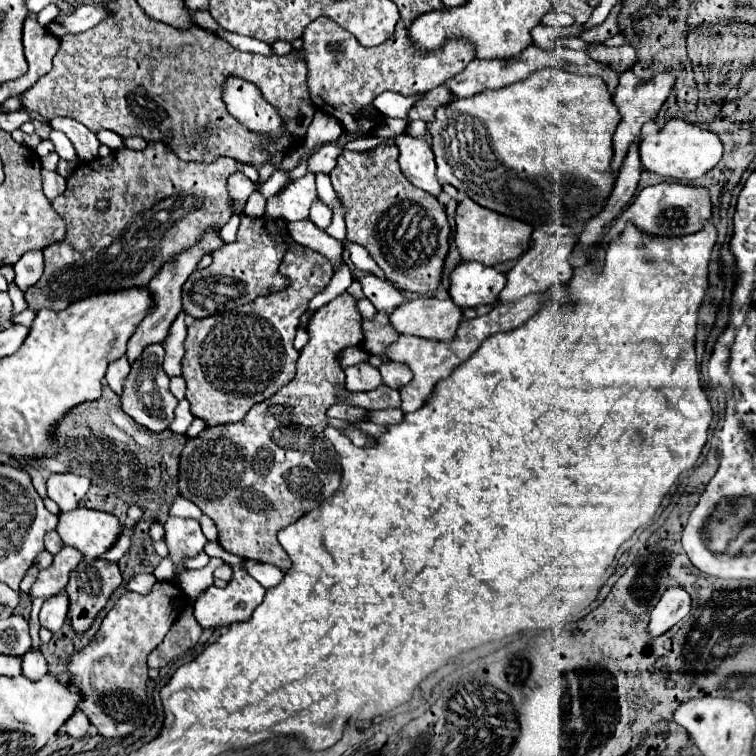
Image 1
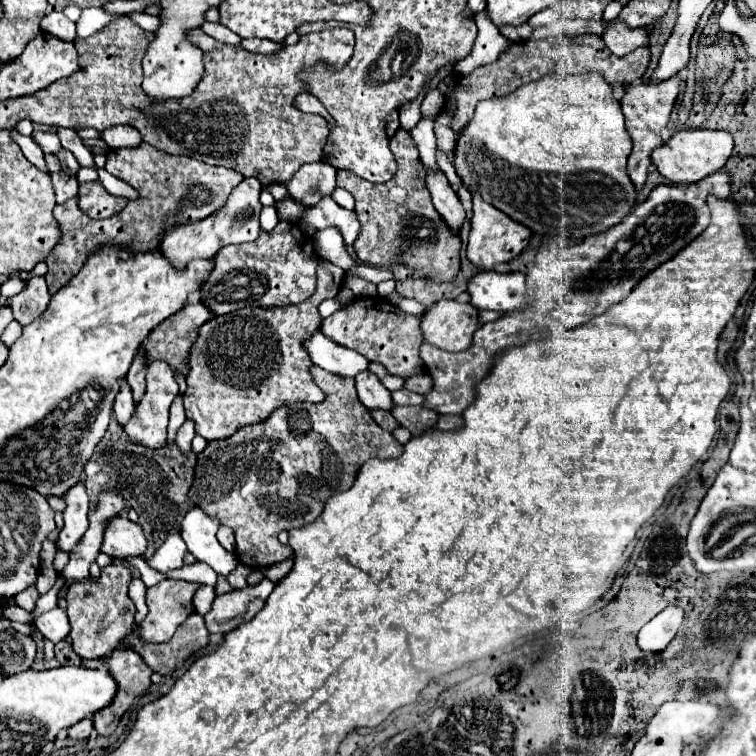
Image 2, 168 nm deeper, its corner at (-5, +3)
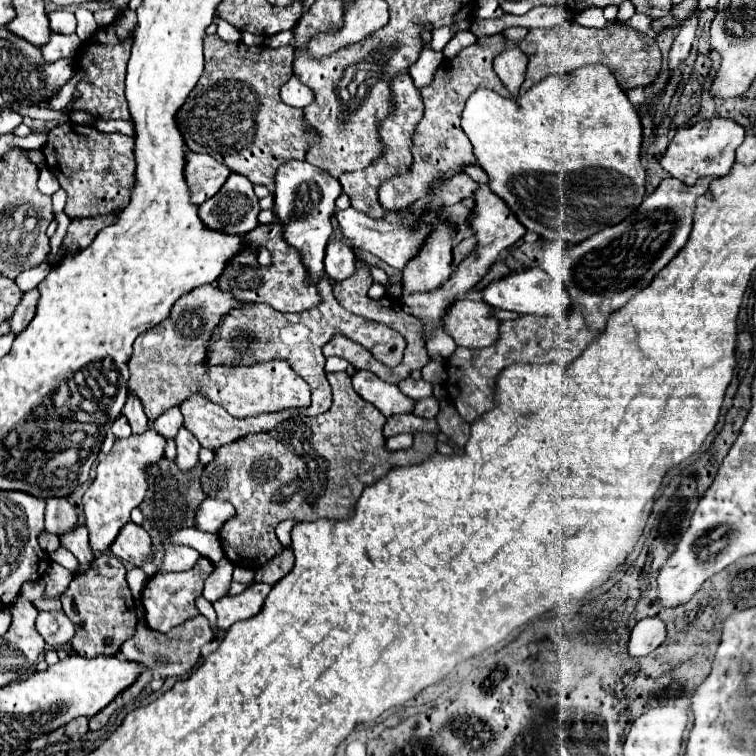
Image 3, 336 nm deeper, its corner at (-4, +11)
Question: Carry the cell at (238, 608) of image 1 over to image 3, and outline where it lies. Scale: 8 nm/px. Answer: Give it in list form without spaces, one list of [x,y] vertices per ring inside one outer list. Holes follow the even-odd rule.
[[[253,583],[241,595],[223,597],[217,603],[213,603],[213,607],[217,611],[217,627],[219,629],[229,629],[237,621],[255,617],[261,611],[269,591],[271,591],[271,585]]]

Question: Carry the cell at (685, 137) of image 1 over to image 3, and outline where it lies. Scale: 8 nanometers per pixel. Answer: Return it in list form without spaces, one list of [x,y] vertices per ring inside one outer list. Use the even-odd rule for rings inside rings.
[[[715,117],[709,121],[699,121],[693,127],[677,129],[669,149],[661,157],[661,167],[685,185],[695,185],[699,177],[725,177],[735,163],[735,149],[743,143],[743,139],[745,129],[731,119]]]

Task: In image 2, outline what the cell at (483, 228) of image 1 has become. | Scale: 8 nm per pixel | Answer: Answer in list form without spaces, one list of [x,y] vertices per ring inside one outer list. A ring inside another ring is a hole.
[[[472,193],[472,203],[474,203],[474,209],[472,209],[474,213],[472,213],[472,229],[470,229],[470,241],[466,247],[466,257],[474,265],[480,265],[482,269],[494,269],[496,265],[514,259],[526,249],[532,235],[532,231],[528,231],[526,225],[512,221],[506,213],[488,205],[478,193]]]

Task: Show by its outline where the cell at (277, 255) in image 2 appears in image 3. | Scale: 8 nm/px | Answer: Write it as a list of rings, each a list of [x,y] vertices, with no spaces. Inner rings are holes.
[[[279,221],[273,225],[259,225],[245,237],[247,241],[255,241],[255,245],[263,245],[271,249],[271,255],[275,257],[275,265],[263,267],[255,261],[255,253],[239,253],[239,257],[235,257],[235,261],[231,261],[231,265],[227,267],[227,273],[223,273],[223,277],[217,281],[219,285],[223,285],[223,289],[227,289],[229,293],[235,293],[239,301],[267,303],[273,309],[279,309],[281,313],[299,313],[299,311],[317,307],[321,303],[321,295],[317,287],[305,285],[307,269],[301,263],[299,251],[283,241],[283,229],[279,227]]]

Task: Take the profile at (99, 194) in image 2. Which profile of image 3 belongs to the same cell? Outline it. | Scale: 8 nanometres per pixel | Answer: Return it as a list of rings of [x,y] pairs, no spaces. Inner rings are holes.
[[[65,123],[49,131],[43,155],[47,169],[59,179],[67,193],[65,215],[69,219],[119,213],[129,203],[131,183],[135,181],[133,137],[121,133],[101,133],[93,129],[93,125]]]

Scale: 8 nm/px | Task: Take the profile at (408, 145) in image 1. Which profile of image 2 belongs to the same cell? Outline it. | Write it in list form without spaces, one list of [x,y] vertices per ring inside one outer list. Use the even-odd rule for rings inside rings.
[[[422,165],[422,169],[424,169],[424,181],[426,181],[426,187],[432,195],[436,211],[444,217],[444,221],[448,221],[448,225],[452,229],[458,231],[464,217],[466,217],[466,211],[460,205],[460,199],[458,199],[456,191],[452,189],[448,177],[442,171],[428,169],[426,165]]]

